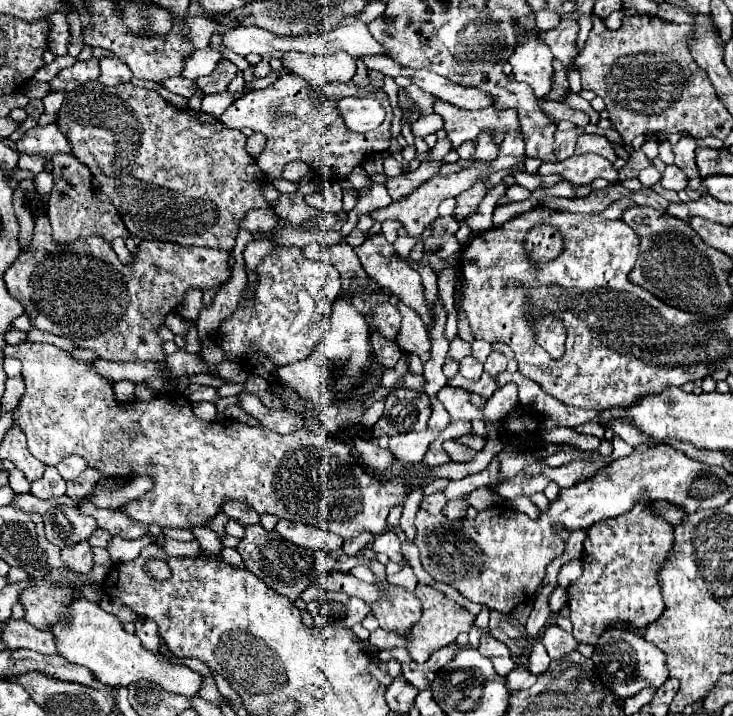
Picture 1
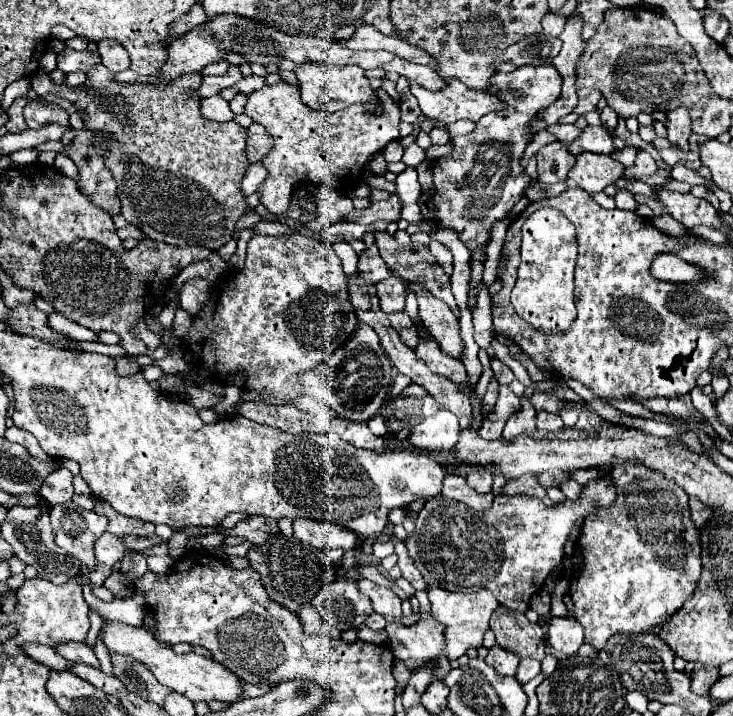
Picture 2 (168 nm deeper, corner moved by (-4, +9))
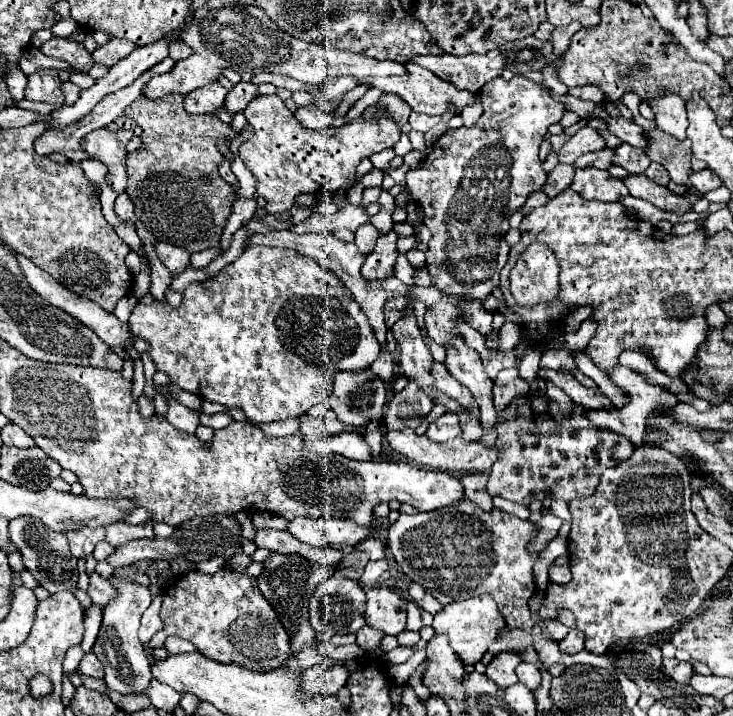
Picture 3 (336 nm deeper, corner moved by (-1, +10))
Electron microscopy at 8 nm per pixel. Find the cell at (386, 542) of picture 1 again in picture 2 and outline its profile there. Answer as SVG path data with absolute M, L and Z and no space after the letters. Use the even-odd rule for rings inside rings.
M392 536L392 542L394 542L394 546L396 546L398 566L400 566L400 570L402 570L402 578L404 578L404 580L408 580L416 590L426 588L426 586L424 586L424 580L422 580L422 576L420 576L420 572L416 570L416 566L414 566L414 562L412 562L412 558L408 556L408 550L406 550L404 542L402 542L402 540L398 540L396 536Z

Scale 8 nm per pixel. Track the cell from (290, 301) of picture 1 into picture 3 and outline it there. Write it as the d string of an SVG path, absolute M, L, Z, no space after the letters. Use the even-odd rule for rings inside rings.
M263 245L247 247L243 255L221 269L217 277L191 283L183 291L179 309L171 309L167 303L159 301L153 301L153 305L137 303L129 317L129 329L133 335L151 343L149 355L157 369L171 377L171 383L185 391L199 393L213 403L241 407L255 423L303 415L309 407L317 405L317 399L313 399L315 393L329 395L333 391L335 371L365 369L379 353L379 341L365 313L333 271L323 269L317 261L295 249Z

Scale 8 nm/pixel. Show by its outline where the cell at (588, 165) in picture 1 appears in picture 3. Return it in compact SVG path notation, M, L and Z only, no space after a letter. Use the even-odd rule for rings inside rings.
M585 167L575 171L575 179L571 183L573 191L581 193L585 199L597 199L597 201L617 201L623 195L629 195L625 183L617 177L611 177L605 169Z

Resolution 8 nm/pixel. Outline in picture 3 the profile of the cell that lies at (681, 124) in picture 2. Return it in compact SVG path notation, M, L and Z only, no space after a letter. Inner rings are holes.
M673 93L673 95L653 99L653 101L649 101L649 105L655 113L657 127L663 129L665 133L677 137L677 141L683 141L685 139L685 129L687 129L685 101Z

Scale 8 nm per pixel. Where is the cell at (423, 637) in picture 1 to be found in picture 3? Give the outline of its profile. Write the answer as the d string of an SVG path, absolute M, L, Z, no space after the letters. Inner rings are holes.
M477 595L473 599L449 603L441 611L437 611L433 617L433 629L437 633L449 635L449 643L451 643L453 651L459 655L459 659L465 665L473 665L473 663L481 661L483 653L493 643L493 639L497 637L497 631L503 625L505 625L505 621L497 609L497 603L493 603L491 595Z

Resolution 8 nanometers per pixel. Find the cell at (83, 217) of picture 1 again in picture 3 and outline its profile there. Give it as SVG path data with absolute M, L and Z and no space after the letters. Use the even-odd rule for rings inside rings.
M97 129L81 139L81 145L89 153L89 157L107 165L105 181L109 183L109 187L115 193L123 193L127 187L125 145L131 137L133 137L133 131L125 131L125 129L121 129L119 133L111 133L107 129Z

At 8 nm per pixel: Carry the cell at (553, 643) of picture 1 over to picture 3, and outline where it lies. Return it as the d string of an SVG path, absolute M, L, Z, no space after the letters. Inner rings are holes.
M571 629L571 631L559 641L559 649L561 649L563 653L579 653L579 651L583 651L583 641L585 641L583 633L581 633L579 629Z

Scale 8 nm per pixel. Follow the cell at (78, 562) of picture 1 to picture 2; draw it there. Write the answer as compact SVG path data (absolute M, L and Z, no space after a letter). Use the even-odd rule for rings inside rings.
M104 532L94 544L94 552L96 552L96 562L102 562L106 566L114 566L132 550L128 550L120 538L112 536L110 532Z

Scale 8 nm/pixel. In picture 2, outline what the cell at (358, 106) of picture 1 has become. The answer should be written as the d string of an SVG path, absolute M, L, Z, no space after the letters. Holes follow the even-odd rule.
M304 64L298 66L296 76L300 80L300 92L302 92L302 102L308 104L308 108L312 110L324 110L324 112L338 112L344 110L352 104L364 104L364 106L372 106L376 100L376 94L370 90L370 82L364 76L364 70L358 66L346 66L346 68L338 68L338 66L326 66L326 64Z

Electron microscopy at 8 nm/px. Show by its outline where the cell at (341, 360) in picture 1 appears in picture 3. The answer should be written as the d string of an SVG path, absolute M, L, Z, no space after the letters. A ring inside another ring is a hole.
M337 373L331 407L337 419L345 425L367 425L371 419L381 419L387 405L387 385L383 379L361 383L367 375Z

